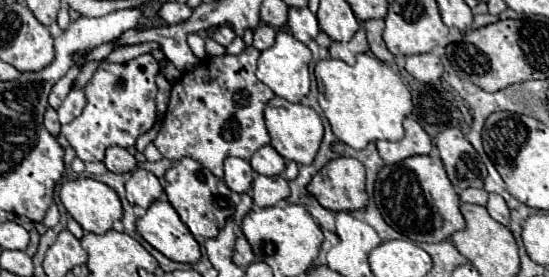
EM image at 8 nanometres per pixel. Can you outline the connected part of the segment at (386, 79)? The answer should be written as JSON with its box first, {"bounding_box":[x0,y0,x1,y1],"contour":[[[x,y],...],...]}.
{"bounding_box":[316,54,412,150],"contour":[[[358,54],[354,66],[348,66],[346,62],[334,60],[334,58],[320,60],[316,64],[316,80],[318,80],[320,108],[324,110],[328,122],[332,126],[332,132],[340,142],[348,144],[354,150],[362,150],[370,142],[376,142],[376,140],[396,142],[404,136],[402,122],[412,112],[412,98],[410,98],[408,88],[402,82],[402,78],[396,72],[392,72],[386,64],[382,64],[378,58],[374,58],[370,54]]]}

